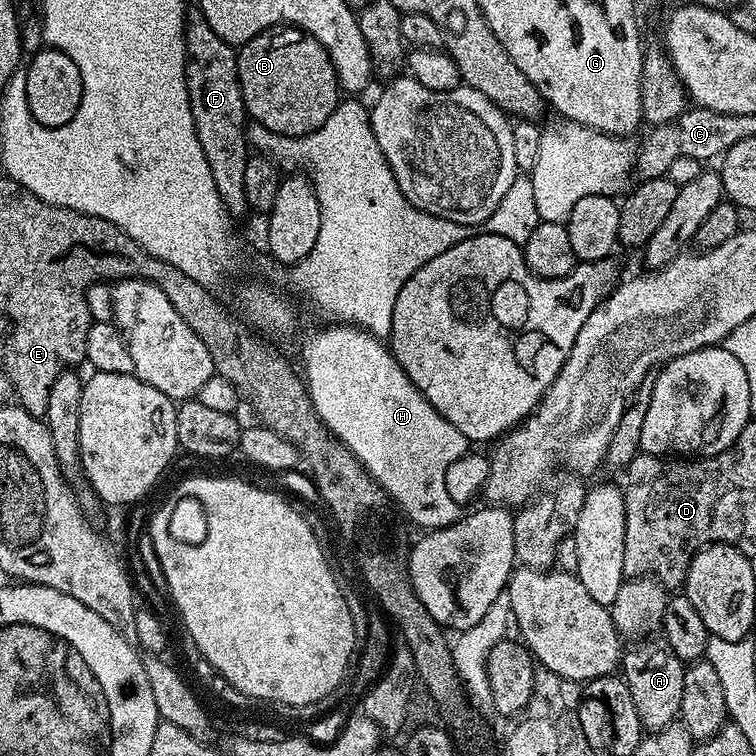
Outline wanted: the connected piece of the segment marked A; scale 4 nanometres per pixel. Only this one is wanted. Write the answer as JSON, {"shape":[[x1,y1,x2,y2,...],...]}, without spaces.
{"shape":[[644,638,629,648,632,649,622,656,622,679,630,686,630,698,634,698,641,725,648,732,656,732,679,717,686,664,668,649,662,638]]}

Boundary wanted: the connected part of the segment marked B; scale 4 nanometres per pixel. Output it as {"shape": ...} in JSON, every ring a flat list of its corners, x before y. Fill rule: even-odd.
{"shape":[[273,26,265,32,259,32,253,40,239,45,236,52,237,78,241,86,242,102,247,115,256,119,268,134,277,136,305,136,330,114,334,114,336,105,342,99,342,89,334,66,326,54,326,50,308,32,291,26]]}

